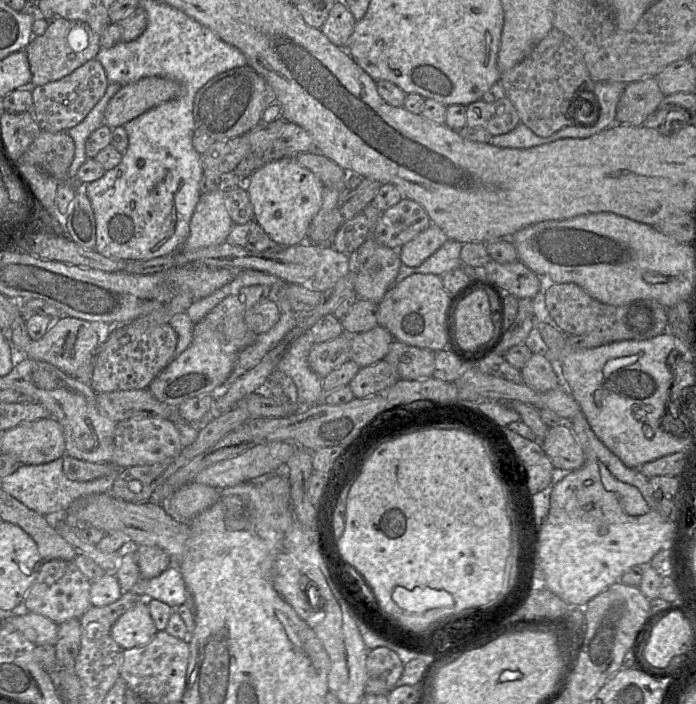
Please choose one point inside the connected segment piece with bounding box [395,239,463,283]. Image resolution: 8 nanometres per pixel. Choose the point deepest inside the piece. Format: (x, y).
(447, 257)

